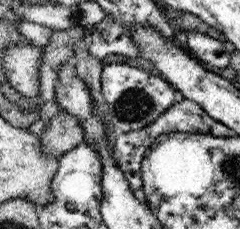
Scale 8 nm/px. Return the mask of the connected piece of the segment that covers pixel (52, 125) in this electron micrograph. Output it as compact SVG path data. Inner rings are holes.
M59 111L49 120L40 135L48 155L63 157L64 153L84 141L84 131L80 121L66 111Z

